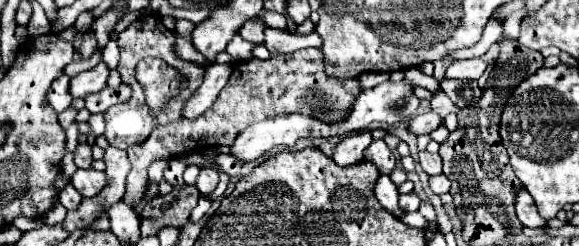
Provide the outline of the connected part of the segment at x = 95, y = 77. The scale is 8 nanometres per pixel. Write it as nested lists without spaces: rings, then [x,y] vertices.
[[[100,62],[92,70],[86,70],[74,76],[70,80],[70,92],[74,98],[88,96],[92,92],[100,92],[102,88],[108,86],[108,76],[110,76],[110,68],[104,62]]]

